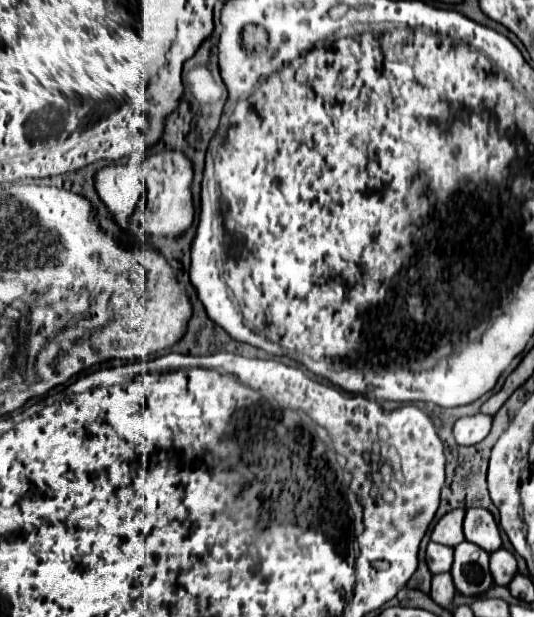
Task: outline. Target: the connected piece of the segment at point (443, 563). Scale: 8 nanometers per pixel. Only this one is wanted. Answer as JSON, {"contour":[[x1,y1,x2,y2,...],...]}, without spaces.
{"contour":[[429,542,427,546,427,566,431,574,439,574,439,572,449,572,451,564,453,564,453,552,451,548,443,546,443,544,435,544]]}

